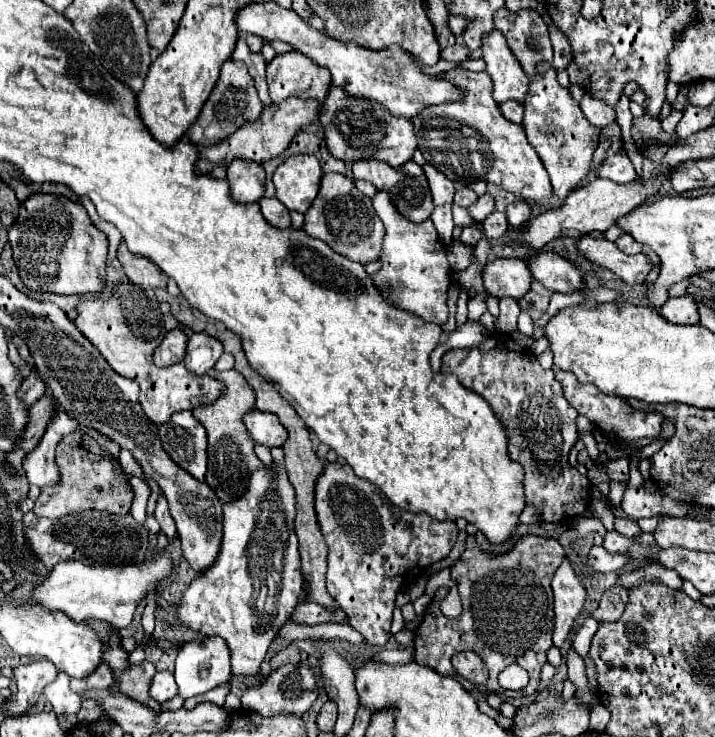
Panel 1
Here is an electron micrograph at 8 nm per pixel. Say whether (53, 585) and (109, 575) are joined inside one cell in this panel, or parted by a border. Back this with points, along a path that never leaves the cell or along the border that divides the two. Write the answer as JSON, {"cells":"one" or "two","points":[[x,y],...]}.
{"cells":"one","points":[[79,574]]}

